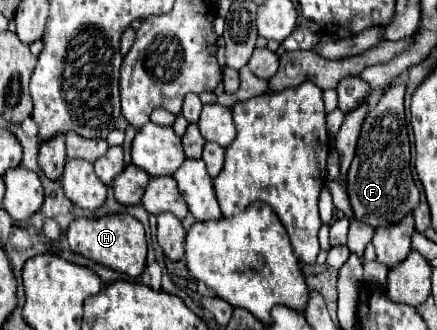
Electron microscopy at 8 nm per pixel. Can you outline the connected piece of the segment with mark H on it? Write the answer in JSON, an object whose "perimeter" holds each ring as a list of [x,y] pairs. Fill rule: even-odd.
{"perimeter":[[[112,214],[104,218],[92,218],[92,220],[76,218],[66,232],[66,240],[72,252],[82,254],[84,258],[90,258],[98,264],[104,264],[132,278],[140,276],[146,268],[146,236],[144,236],[142,224],[134,216]]]}

